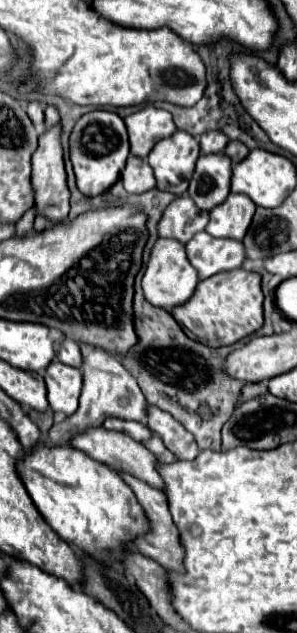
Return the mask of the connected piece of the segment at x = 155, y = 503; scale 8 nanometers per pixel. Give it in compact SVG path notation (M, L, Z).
M121 474L121 478L123 478L123 482L129 484L131 490L135 492L139 504L143 506L143 510L145 510L145 514L147 514L147 518L149 518L149 526L151 526L151 530L149 530L147 534L141 534L141 536L135 538L133 546L135 546L143 556L155 558L155 560L157 560L163 568L167 568L167 570L183 570L183 564L181 564L181 560L183 560L183 548L179 546L179 532L175 530L175 524L173 524L173 520L171 520L165 494L163 494L159 488L155 488L155 486L147 484L147 482L143 482L143 480L131 476L131 474Z

